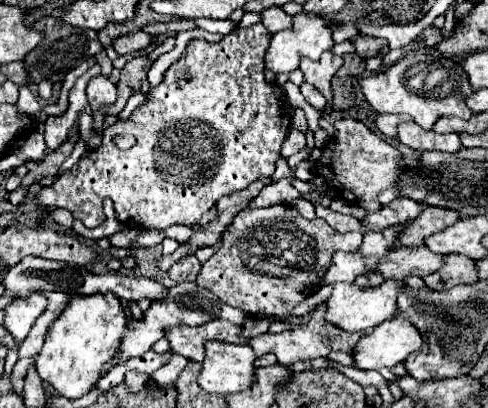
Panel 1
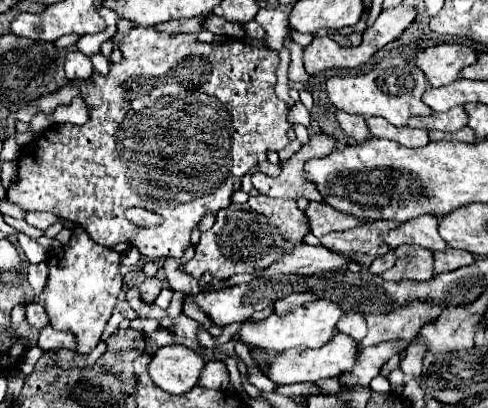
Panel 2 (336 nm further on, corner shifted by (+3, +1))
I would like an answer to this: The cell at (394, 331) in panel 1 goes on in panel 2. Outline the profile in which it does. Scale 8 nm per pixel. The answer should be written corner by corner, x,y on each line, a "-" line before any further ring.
337,333
325,347
319,349
309,349
309,347
295,347
293,351
285,351
279,357
275,357
269,365
267,377
273,379
279,385
289,385
289,383
305,383
305,381
319,381
319,379
331,379
339,377
345,371
351,371
353,365
357,363
359,355
359,343
343,333

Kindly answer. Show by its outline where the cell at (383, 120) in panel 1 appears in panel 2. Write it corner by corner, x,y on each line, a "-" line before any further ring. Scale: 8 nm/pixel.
337,111
337,121
339,121
341,129
343,129
349,137
353,137
357,143
363,143
365,139
371,139
371,133
369,133
367,123
365,123
363,117

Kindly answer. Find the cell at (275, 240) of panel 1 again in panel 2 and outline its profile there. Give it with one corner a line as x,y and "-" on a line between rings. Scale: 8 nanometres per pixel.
265,195
249,197
243,205
217,211
215,225
201,233
195,257
181,265
181,271
195,279
201,279
203,273
211,273
217,279
225,279
235,273
257,273
283,259
293,251
293,247
301,245
309,231
309,219
293,199
271,199

